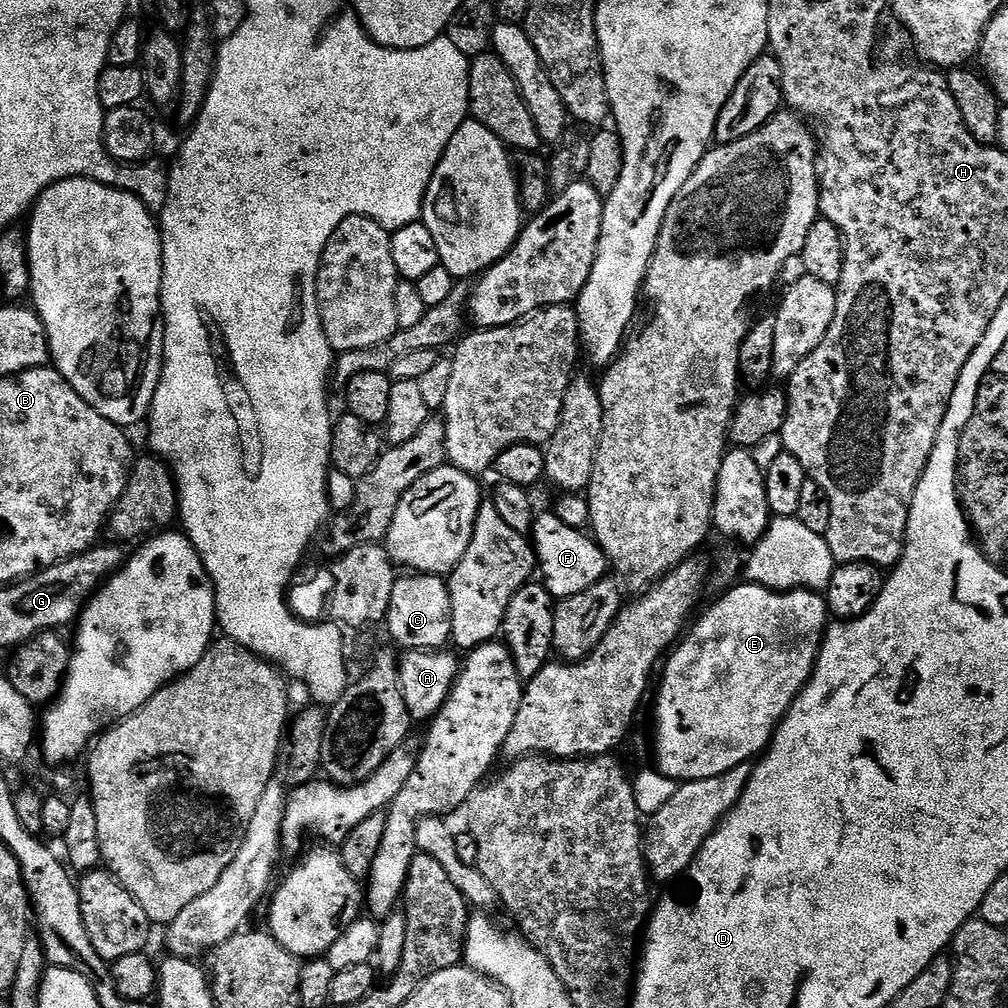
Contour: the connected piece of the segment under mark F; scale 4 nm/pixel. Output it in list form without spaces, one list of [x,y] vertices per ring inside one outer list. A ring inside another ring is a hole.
[[[541,511],[530,533],[542,583],[553,599],[561,600],[596,585],[608,572],[604,551],[585,531],[567,526],[553,511]]]

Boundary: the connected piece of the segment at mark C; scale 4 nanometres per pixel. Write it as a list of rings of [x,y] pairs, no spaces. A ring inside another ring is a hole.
[[[423,574],[397,575],[386,617],[387,626],[393,642],[401,644],[401,649],[423,652],[443,649],[452,638],[452,607],[447,579]]]

